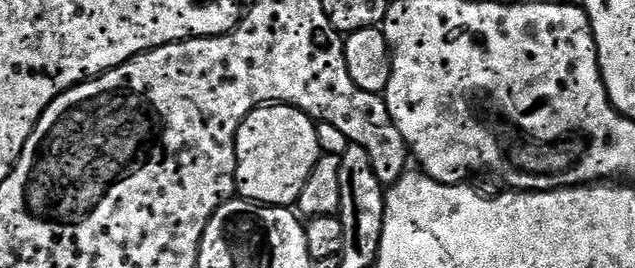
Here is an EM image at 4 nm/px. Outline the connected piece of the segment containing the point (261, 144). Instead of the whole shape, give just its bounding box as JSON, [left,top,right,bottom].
[236,104,322,207]

